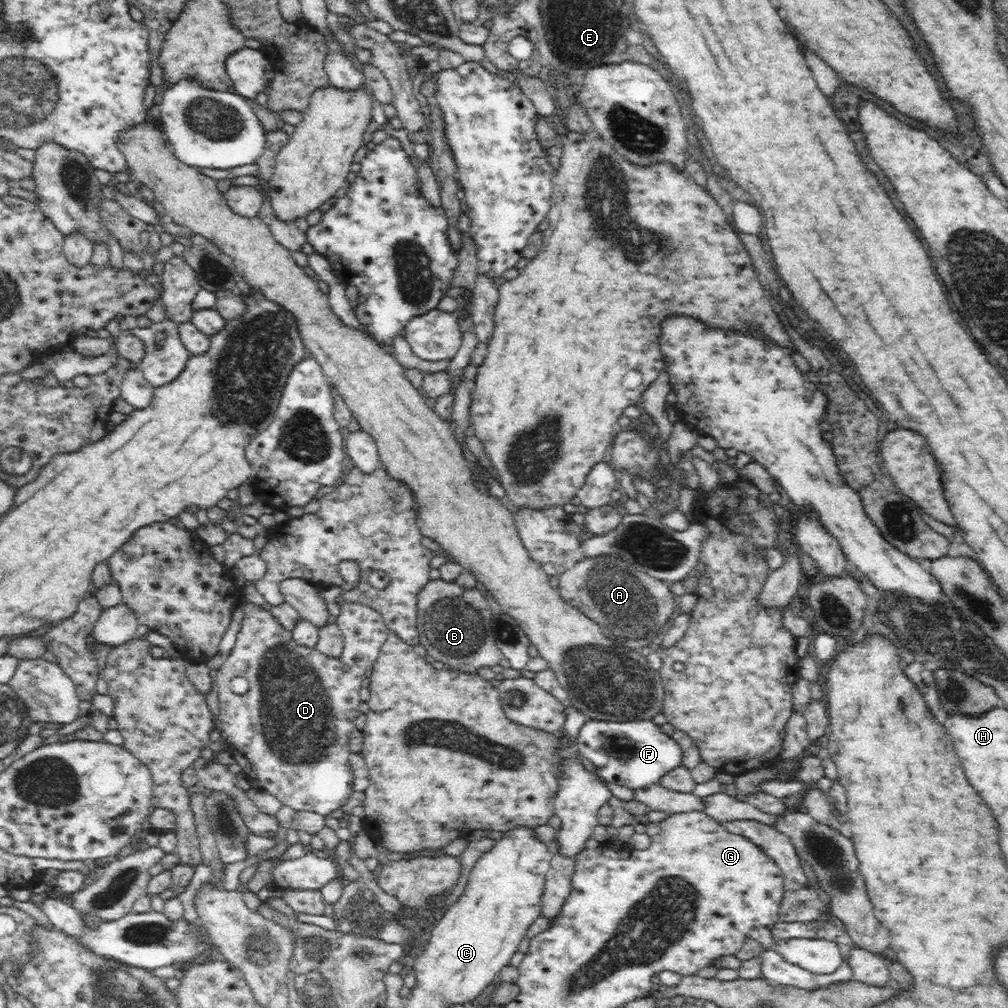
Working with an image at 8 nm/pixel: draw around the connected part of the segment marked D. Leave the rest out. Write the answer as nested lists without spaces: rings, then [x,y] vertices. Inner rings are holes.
[[[342,601],[338,606],[340,614],[338,614],[336,619],[336,625],[343,634],[343,652],[338,657],[332,657],[320,653],[315,648],[298,645],[292,639],[290,631],[282,627],[280,623],[277,623],[270,611],[266,611],[261,606],[245,602],[243,606],[245,616],[241,624],[241,629],[237,634],[236,646],[226,657],[224,665],[216,672],[216,688],[218,689],[218,701],[220,702],[219,717],[222,720],[221,731],[228,736],[228,750],[234,757],[235,762],[242,768],[242,775],[250,783],[251,789],[262,789],[278,797],[278,800],[282,801],[283,805],[288,805],[297,811],[314,811],[326,816],[336,809],[340,809],[348,798],[352,796],[352,793],[355,792],[352,769],[349,765],[349,756],[352,752],[347,746],[347,740],[349,739],[349,733],[352,732],[356,718],[360,716],[360,703],[362,702],[360,699],[360,690],[363,688],[362,682],[366,678],[366,672],[370,668],[373,668],[376,660],[379,658],[379,651],[385,644],[390,632],[389,628],[385,625],[382,615],[372,610],[368,605]],[[234,678],[244,678],[244,680],[247,680],[248,691],[244,692],[244,694],[234,692],[234,688],[232,688],[232,680]]]

